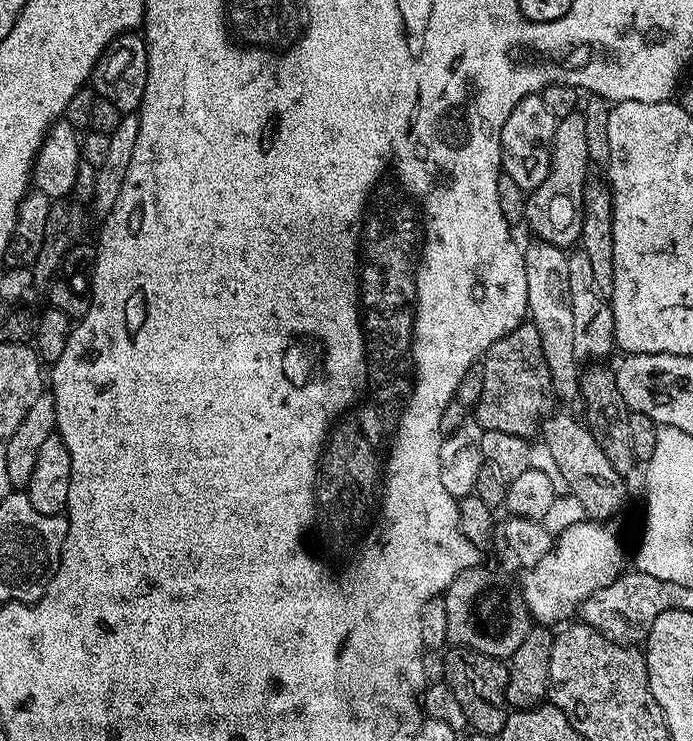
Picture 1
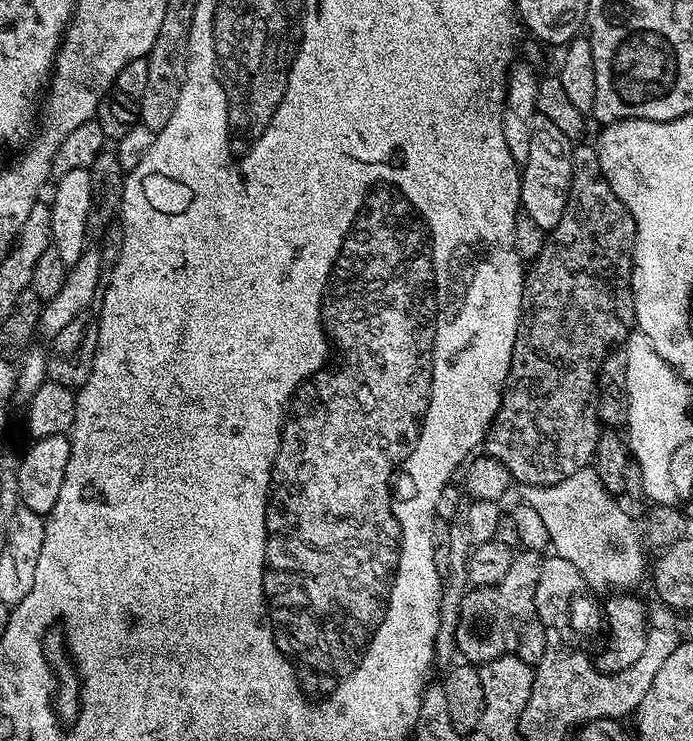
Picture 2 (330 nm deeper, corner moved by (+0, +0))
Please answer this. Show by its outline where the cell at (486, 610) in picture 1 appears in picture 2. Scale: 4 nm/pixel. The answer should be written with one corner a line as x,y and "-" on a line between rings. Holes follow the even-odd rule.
517,551
513,555
510,570
506,570
500,582
485,588
473,587
461,595
456,651
465,661
479,666
494,658
515,653
518,634
522,634
522,626
526,626
535,613
535,590
538,589
541,561
541,553

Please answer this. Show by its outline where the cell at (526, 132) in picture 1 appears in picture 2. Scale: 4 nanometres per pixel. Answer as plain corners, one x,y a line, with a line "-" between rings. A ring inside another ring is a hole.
541,119
532,129
530,138
530,158
520,168
520,206
537,226
542,226
545,234
562,218
570,194
572,181
572,149
566,134
562,134
553,122

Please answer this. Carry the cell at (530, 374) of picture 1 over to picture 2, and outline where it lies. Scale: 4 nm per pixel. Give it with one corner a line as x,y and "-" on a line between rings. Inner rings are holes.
580,142
572,149
572,181
570,182
570,194
566,202
566,210
562,210
562,218
558,226
554,226
547,232
544,238
542,250
531,261
524,277
524,301
520,311
520,325
512,351
512,365
508,371
508,382
500,398
500,408
496,411
496,417
492,425
488,427
488,435
485,436
482,445
487,455
494,457
498,462
506,466
506,470
512,476
517,485
533,484
534,486
550,486
554,482
562,482
562,478
570,478
574,470
582,470
593,463
596,454
596,443
602,431
600,415
596,409
596,375
602,366
602,362
608,357
609,352
617,346
623,345
636,323
636,307
634,306
634,294
632,293
632,251
636,245
636,227
630,210
610,190
606,178
602,174
602,166
598,162
598,154
591,143

